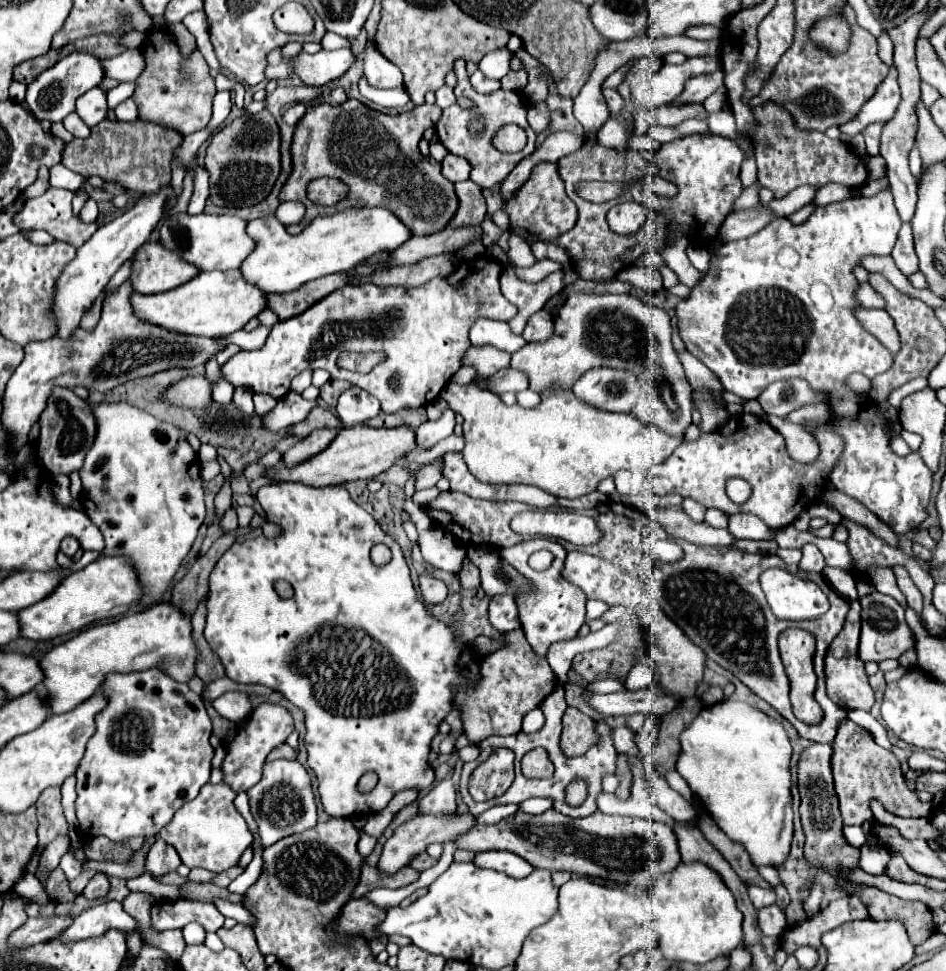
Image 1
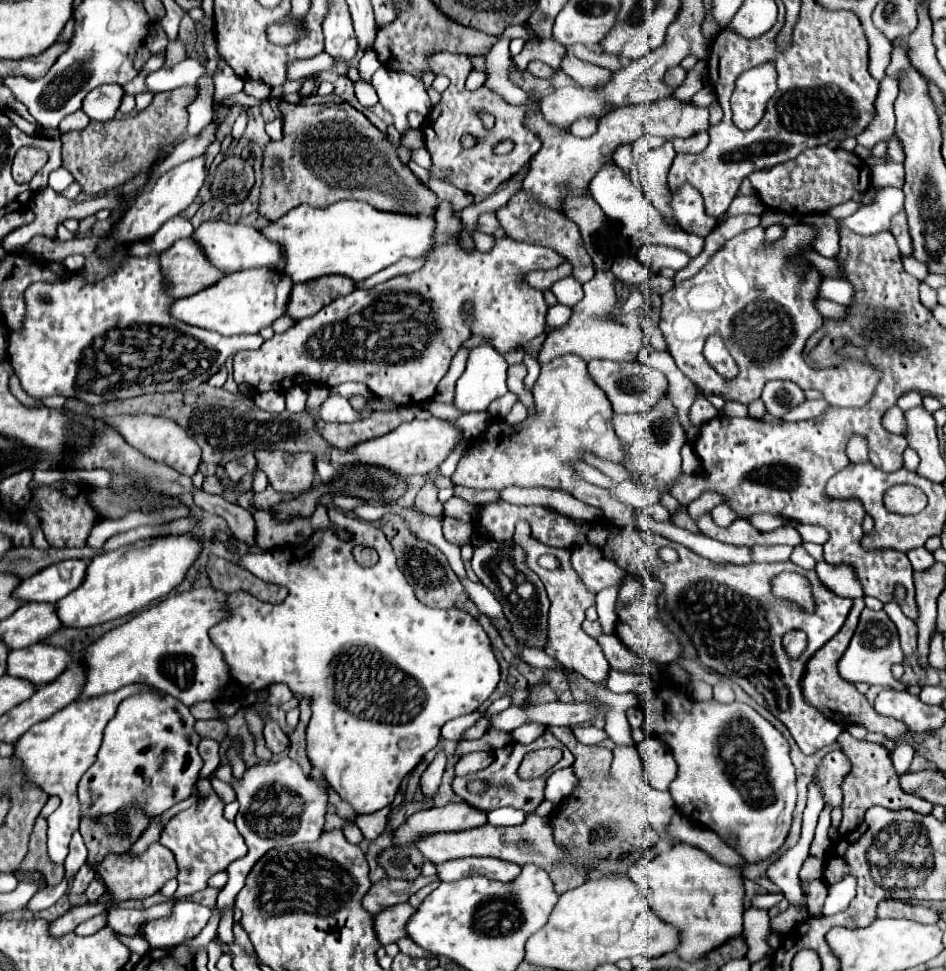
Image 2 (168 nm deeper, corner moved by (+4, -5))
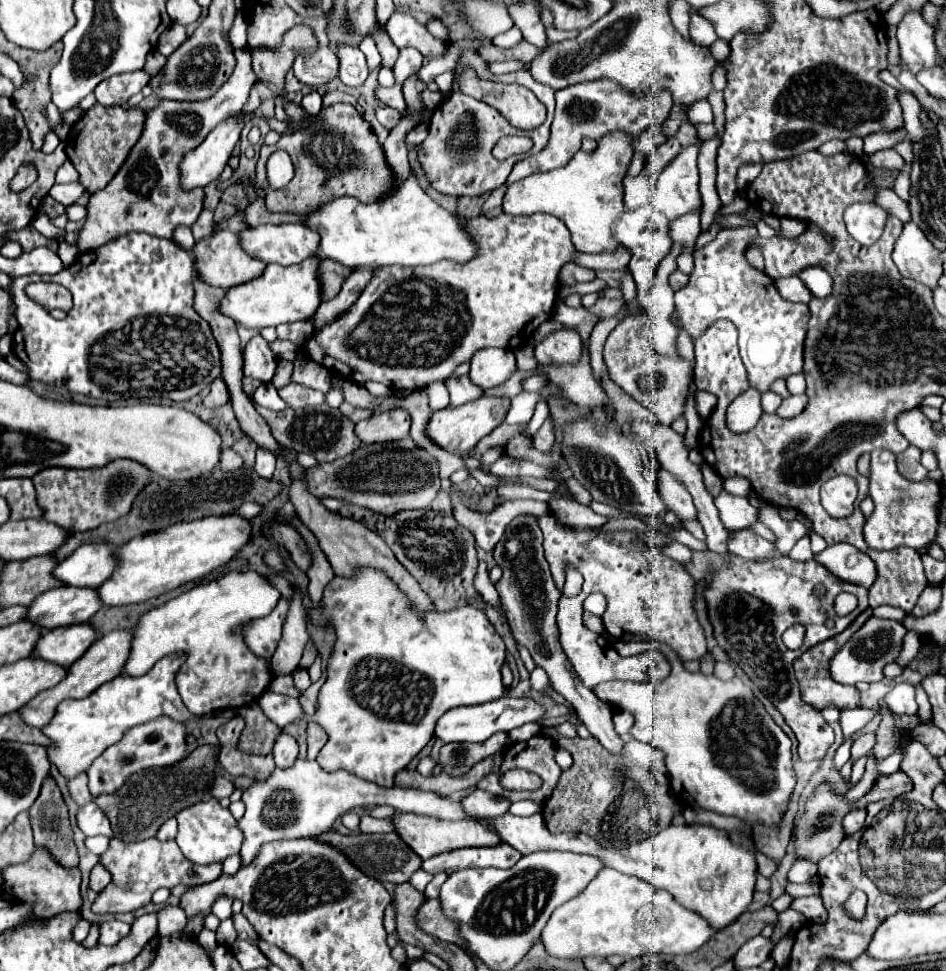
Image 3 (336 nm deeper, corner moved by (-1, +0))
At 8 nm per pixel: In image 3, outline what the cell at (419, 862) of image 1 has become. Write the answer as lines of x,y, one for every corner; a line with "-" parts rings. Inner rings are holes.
327,831
327,835
315,837
317,841
323,841
327,845
335,845
339,851
343,851
343,855
347,855
347,859
359,867
359,871
363,871
367,877
373,877
377,881
389,881
393,885
405,883
409,881
409,877
413,875
413,871
417,871
421,867
421,859
419,855
415,855
395,833
385,833
385,835
365,835
365,833
351,833
351,835
341,835
335,831

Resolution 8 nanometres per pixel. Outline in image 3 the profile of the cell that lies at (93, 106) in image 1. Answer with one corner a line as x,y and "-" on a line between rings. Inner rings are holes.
143,69
131,71
127,75
113,75
97,85
95,97
101,105
125,105
129,97
139,93
149,81
151,75

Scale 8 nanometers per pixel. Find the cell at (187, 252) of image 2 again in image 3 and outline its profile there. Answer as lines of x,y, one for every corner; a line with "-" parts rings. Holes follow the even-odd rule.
217,231
211,237
207,237
195,245
195,269
197,269
199,277
209,285
229,289
239,283
247,283
247,281
255,279
255,275
263,273
263,267
267,267
267,265
261,259
247,255
239,247
239,235
231,233
231,231

